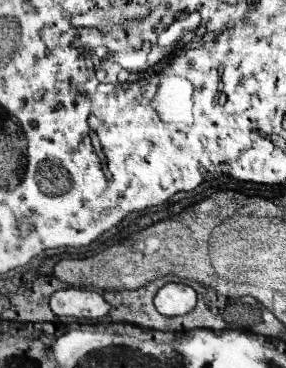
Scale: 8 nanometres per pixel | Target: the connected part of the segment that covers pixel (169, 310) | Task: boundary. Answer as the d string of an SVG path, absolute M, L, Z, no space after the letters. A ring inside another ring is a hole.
M168 283L156 293L154 305L166 317L186 315L196 307L196 291L184 283Z

